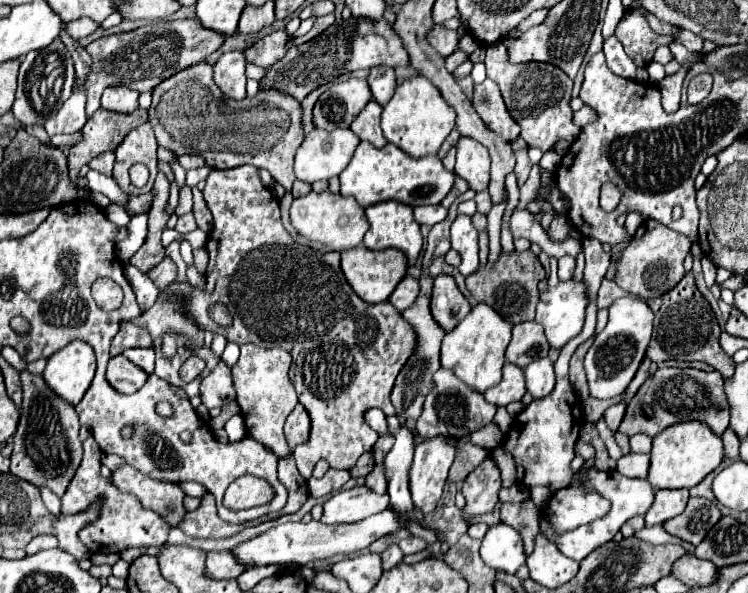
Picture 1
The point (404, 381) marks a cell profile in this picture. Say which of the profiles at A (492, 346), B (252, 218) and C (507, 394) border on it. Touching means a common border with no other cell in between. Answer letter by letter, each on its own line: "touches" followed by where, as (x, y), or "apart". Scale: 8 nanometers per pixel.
A: touches (439, 350)
B: touches (406, 362)
C: apart

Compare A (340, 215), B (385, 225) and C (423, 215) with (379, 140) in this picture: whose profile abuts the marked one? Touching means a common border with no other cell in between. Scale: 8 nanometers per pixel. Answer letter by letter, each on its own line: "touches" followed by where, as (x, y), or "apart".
A: apart
B: apart
C: apart

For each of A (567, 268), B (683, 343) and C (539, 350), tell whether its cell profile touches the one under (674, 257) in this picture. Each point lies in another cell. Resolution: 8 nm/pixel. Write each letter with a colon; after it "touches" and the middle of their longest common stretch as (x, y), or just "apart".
A: apart
B: touches (677, 283)
C: apart

